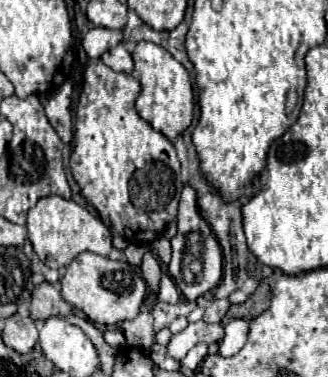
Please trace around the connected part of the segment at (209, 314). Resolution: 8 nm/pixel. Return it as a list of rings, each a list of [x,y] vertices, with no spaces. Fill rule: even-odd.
[[[223,298],[223,300],[213,300],[213,302],[205,308],[203,320],[205,320],[205,322],[221,322],[223,316],[227,314],[229,306],[231,306],[231,302],[229,302],[227,298]]]

